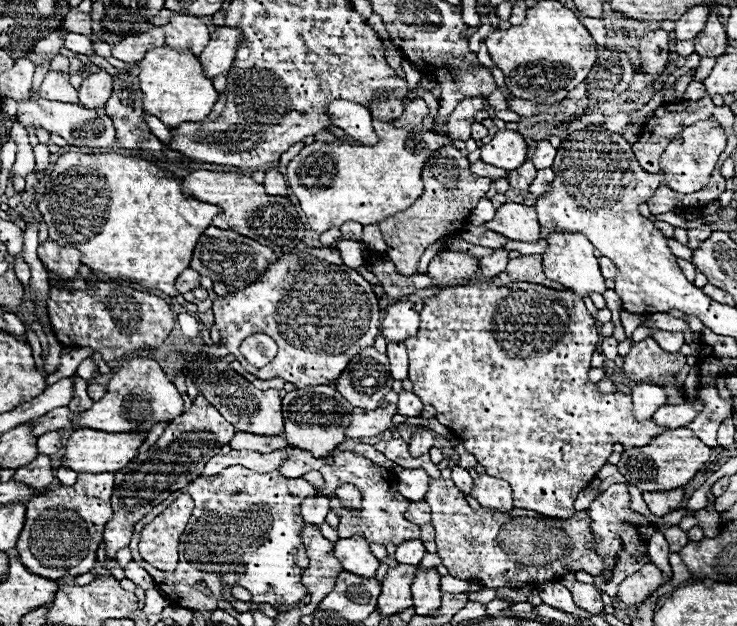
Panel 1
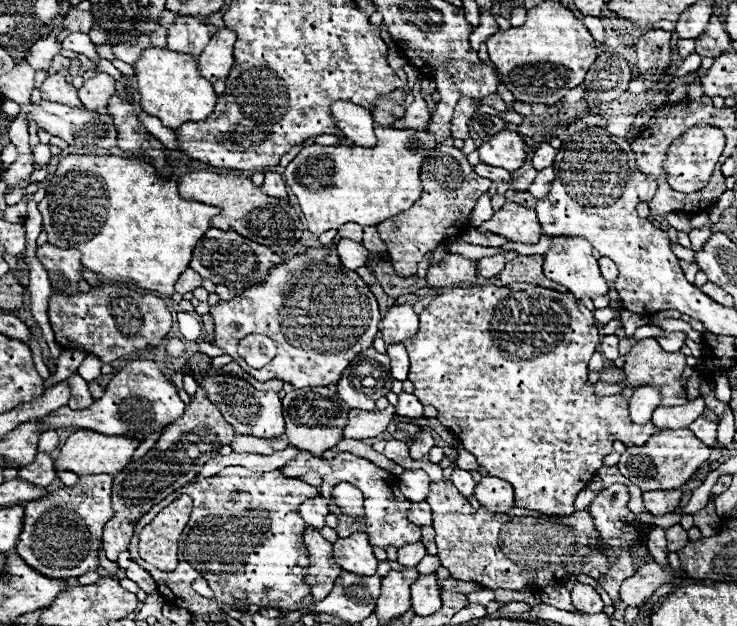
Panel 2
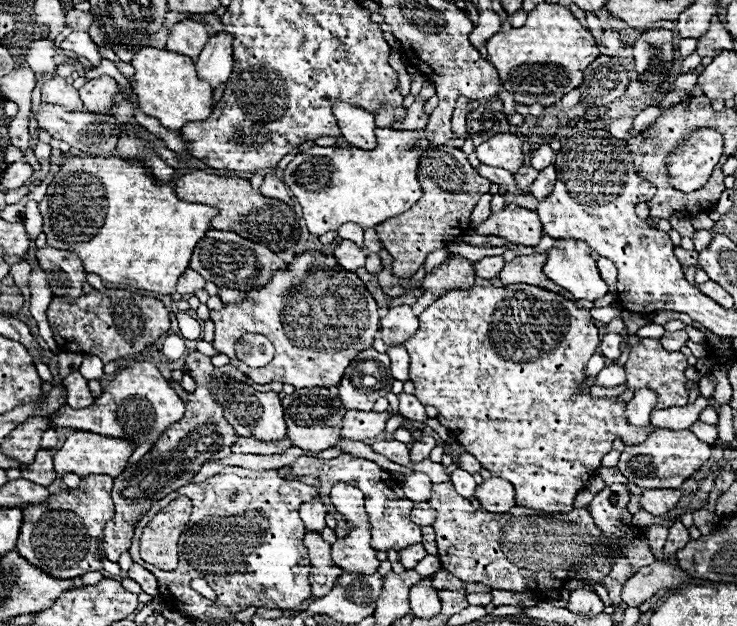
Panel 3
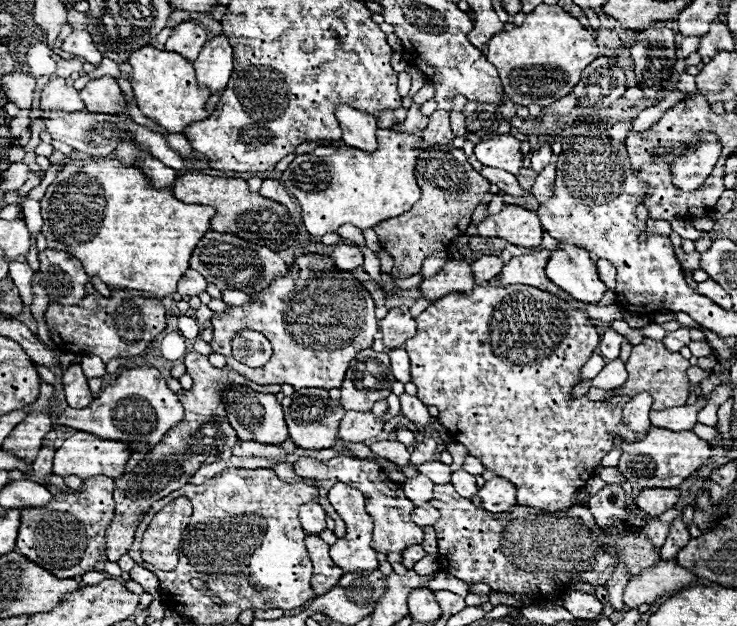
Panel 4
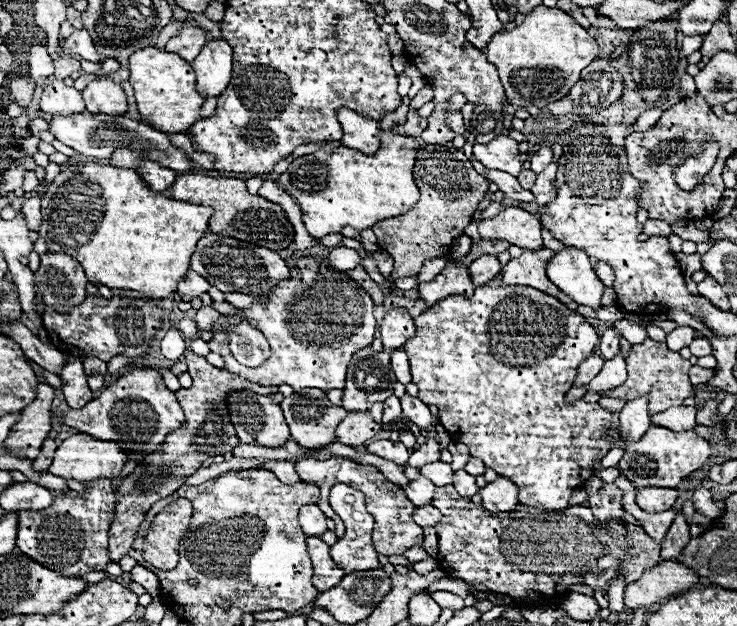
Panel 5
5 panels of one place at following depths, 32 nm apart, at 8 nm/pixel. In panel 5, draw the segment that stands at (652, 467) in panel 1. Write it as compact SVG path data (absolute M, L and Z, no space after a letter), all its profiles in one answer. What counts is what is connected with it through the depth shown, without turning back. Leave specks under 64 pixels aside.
M650 426L648 432L636 442L624 446L624 458L620 460L620 470L636 488L640 486L660 486L660 488L676 488L684 478L688 478L694 470L698 470L710 456L708 440L700 438L694 430L672 432L664 426Z

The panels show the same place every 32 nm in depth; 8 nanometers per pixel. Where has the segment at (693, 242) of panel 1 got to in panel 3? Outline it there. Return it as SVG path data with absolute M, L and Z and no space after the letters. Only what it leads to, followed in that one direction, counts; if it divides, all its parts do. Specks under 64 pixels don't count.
M696 230L696 238L694 238L694 248L696 248L696 252L702 252L702 250L710 244L710 240L712 240L710 230Z

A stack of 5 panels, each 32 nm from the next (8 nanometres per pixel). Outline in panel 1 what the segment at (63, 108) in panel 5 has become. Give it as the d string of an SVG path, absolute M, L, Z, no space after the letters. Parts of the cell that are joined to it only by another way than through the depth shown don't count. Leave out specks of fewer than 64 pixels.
M48 72L38 92L46 100L56 100L56 102L66 102L66 104L80 104L78 102L78 90L66 80L66 76L62 72Z

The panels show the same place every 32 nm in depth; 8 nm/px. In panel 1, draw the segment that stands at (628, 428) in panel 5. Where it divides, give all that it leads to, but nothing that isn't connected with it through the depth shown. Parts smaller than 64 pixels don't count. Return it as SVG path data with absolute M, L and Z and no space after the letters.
M636 384L632 386L632 414L638 422L650 420L652 414L664 406L666 394L660 386L654 384Z

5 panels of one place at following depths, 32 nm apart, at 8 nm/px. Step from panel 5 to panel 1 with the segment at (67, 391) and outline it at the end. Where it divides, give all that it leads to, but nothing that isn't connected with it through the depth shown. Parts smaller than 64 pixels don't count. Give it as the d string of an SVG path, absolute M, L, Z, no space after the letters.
M74 376L74 394L72 394L72 400L68 404L68 408L72 408L72 412L84 412L94 404L92 398L88 396L86 388L88 388L88 382L82 380L80 376Z

